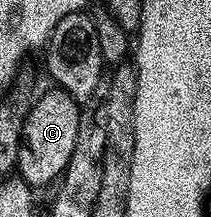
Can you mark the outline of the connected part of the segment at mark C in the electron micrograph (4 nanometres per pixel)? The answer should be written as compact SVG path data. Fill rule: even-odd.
M43 90L39 94L22 127L24 149L18 152L16 171L34 189L39 189L38 187L44 186L45 183L53 184L65 172L72 153L80 145L78 122L82 113L79 100L73 99L67 91L53 90L46 92Z

